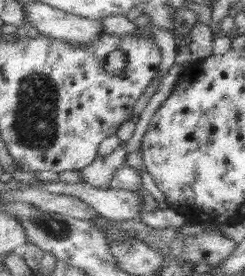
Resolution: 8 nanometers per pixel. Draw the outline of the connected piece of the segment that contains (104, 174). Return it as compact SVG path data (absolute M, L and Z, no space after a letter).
M127 141L121 142L115 150L106 156L99 156L91 165L80 170L83 182L97 188L107 189L117 169L126 165Z

